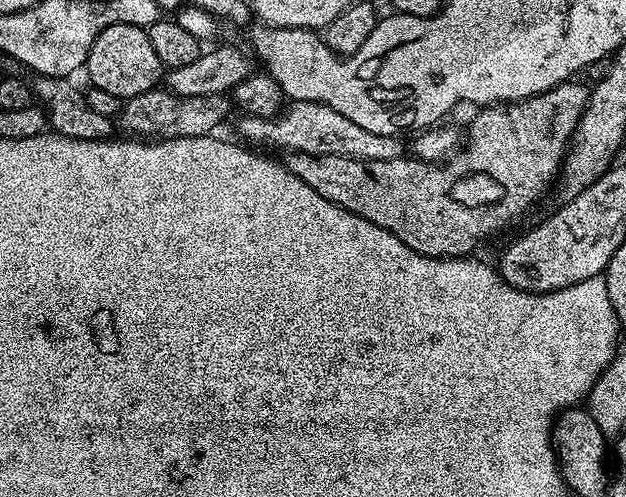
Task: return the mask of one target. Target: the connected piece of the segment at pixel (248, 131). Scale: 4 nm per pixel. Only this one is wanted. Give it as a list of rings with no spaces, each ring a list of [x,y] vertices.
[[[294,101],[283,106],[282,110],[270,119],[242,115],[239,120],[238,131],[247,139],[247,144],[263,143],[266,147],[279,147],[282,153],[299,151],[309,155],[343,155],[368,161],[392,161],[403,158],[404,155],[401,143],[403,140],[399,136],[368,133],[368,129],[348,121],[344,113],[336,113],[336,109],[323,103]]]

